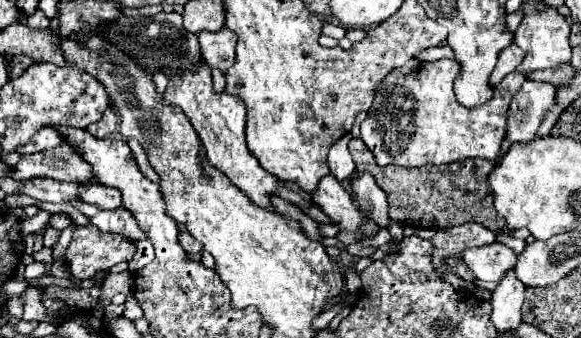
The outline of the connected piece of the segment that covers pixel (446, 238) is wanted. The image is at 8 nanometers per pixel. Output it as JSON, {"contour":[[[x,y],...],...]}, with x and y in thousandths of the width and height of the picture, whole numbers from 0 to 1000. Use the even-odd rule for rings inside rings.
{"contour":[[[816,657],[754,686],[744,710],[744,722],[747,722],[744,781],[749,811],[761,825],[762,805],[776,796],[797,828],[814,837],[819,820],[797,775],[797,746],[802,734],[847,722],[850,710],[854,710],[850,686],[843,686],[830,663],[816,663]]]}

